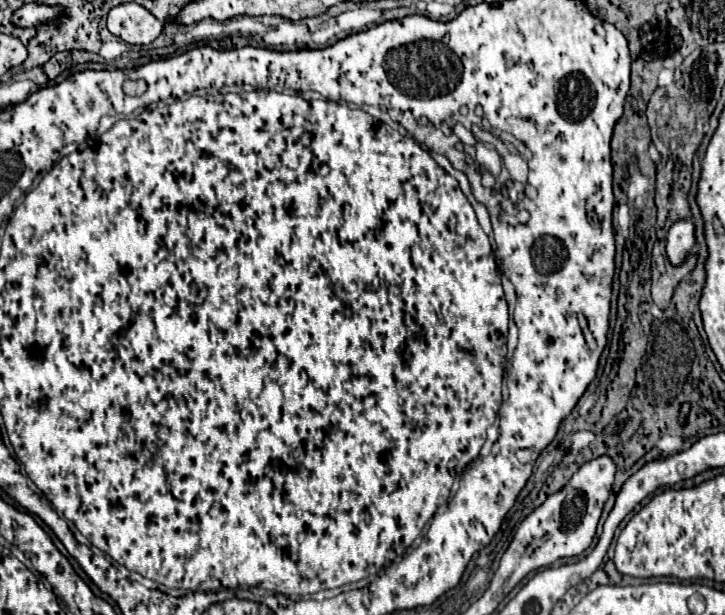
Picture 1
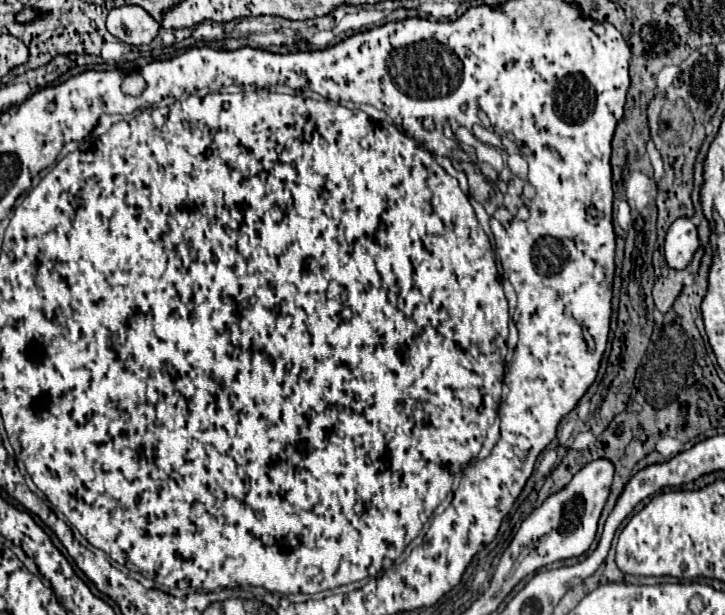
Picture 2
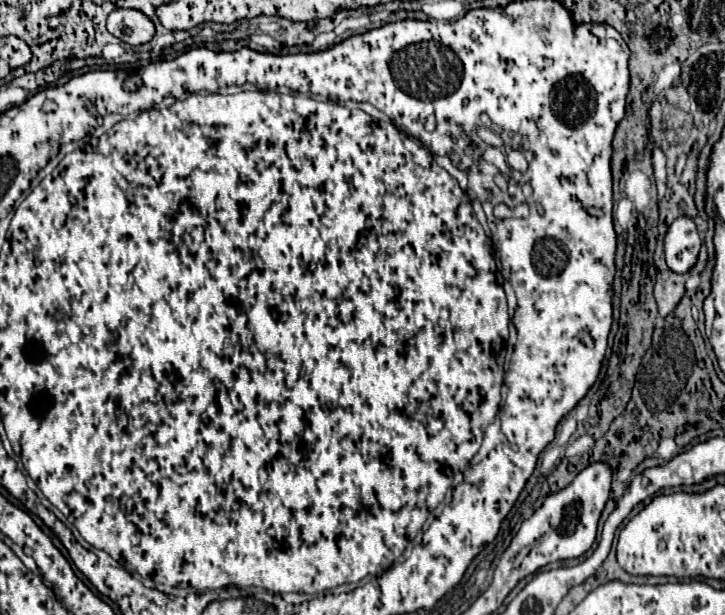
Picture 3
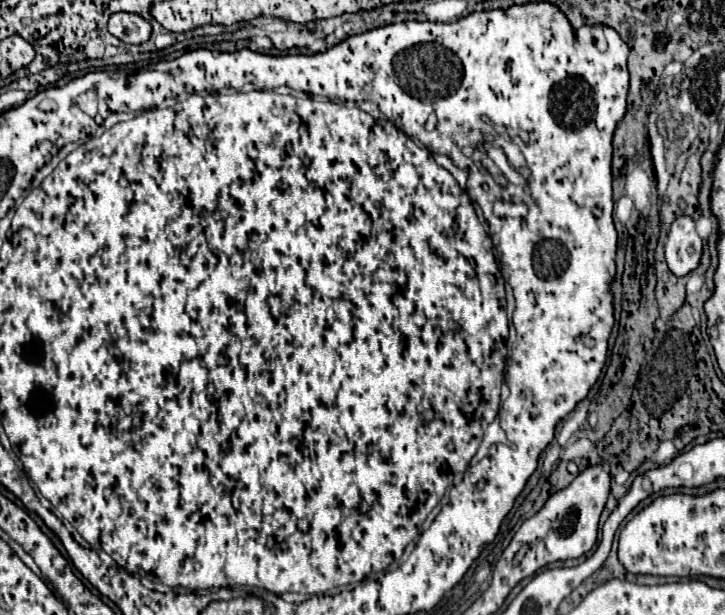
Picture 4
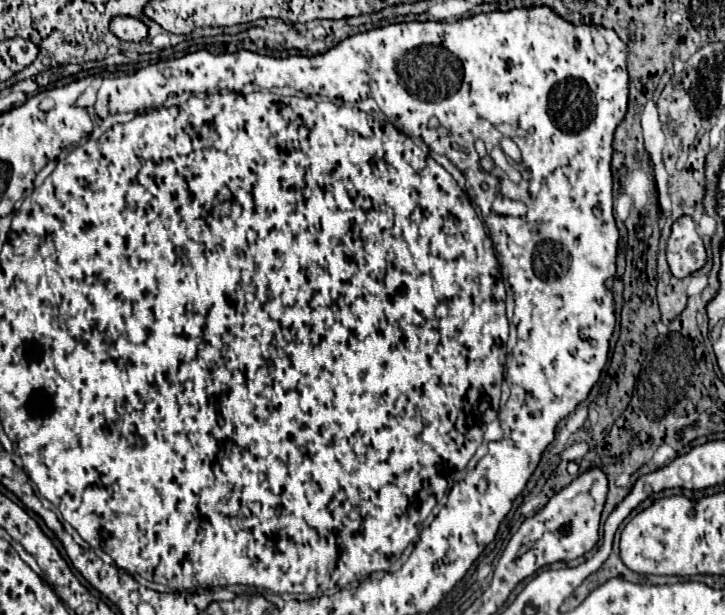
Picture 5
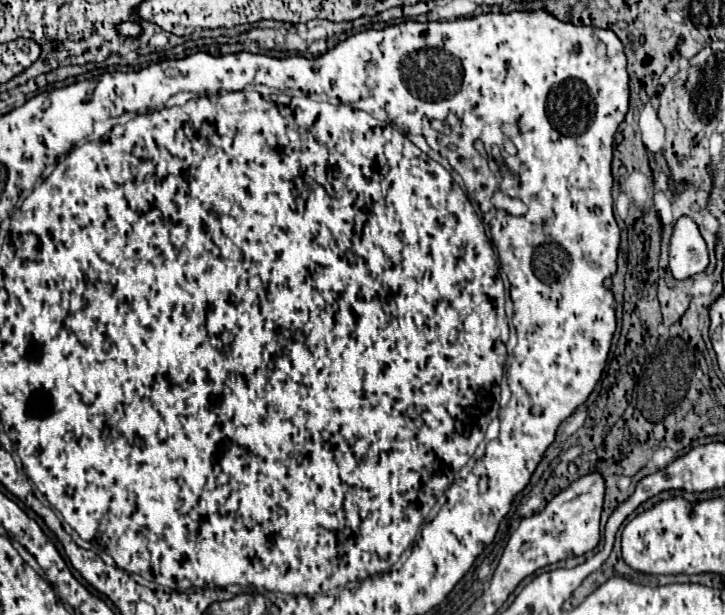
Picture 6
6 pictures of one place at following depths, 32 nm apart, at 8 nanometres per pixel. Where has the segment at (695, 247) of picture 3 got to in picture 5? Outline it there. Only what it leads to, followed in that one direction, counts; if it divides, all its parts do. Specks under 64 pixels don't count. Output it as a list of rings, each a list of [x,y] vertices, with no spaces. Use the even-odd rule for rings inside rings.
[[[680,216],[672,224],[672,234],[666,244],[666,260],[676,278],[690,276],[706,262],[704,242],[696,232],[696,224],[690,216]]]

